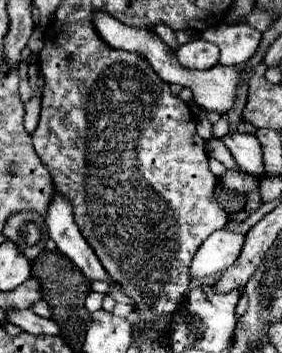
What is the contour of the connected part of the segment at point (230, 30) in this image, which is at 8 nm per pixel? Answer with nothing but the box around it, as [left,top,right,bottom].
[203,22,261,64]

